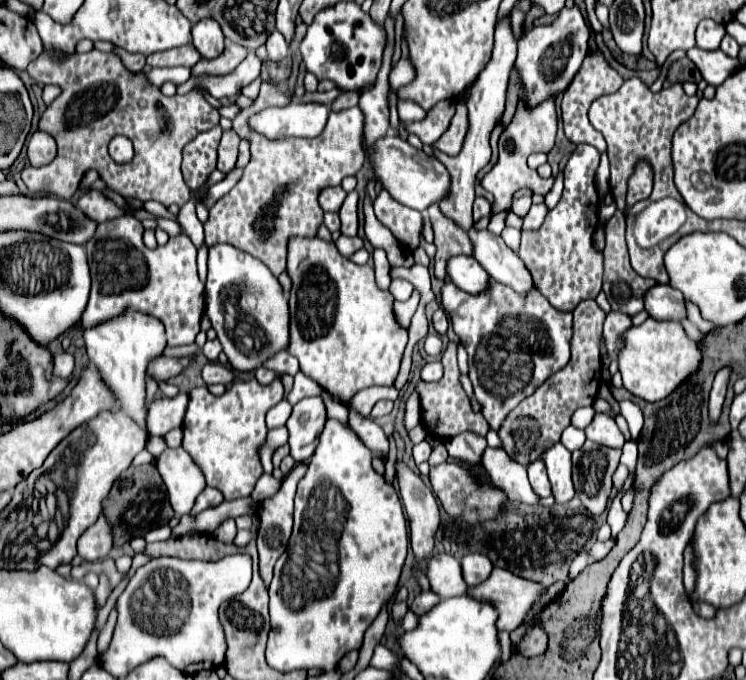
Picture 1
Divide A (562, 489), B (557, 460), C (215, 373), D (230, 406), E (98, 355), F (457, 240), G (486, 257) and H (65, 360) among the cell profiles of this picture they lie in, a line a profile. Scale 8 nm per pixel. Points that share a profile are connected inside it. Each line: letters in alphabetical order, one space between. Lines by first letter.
A B
C
D
E
F
G
H

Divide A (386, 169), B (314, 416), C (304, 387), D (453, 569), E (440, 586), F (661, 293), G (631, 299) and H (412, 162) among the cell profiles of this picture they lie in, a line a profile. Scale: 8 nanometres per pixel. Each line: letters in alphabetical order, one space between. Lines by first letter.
A H
B
C
D E
F
G

